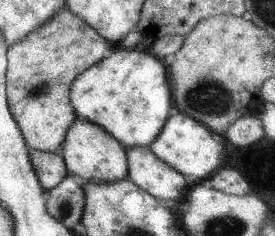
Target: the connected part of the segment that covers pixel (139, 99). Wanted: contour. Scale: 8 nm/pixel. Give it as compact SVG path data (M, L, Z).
M115 47L111 56L100 60L99 63L80 74L73 83L72 102L76 109L77 119L91 120L93 124L103 126L127 149L150 147L164 130L172 112L176 110L169 73L169 67L163 64L162 59L149 54L146 50L141 50L139 47L131 49Z

